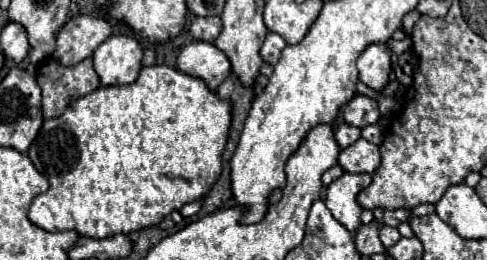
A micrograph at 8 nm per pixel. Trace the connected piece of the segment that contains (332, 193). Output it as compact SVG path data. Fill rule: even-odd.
M344 173L338 177L328 189L326 189L326 207L334 215L336 221L340 221L352 235L360 229L360 205L356 203L356 195L368 187L372 181L372 175L354 175L354 173Z

